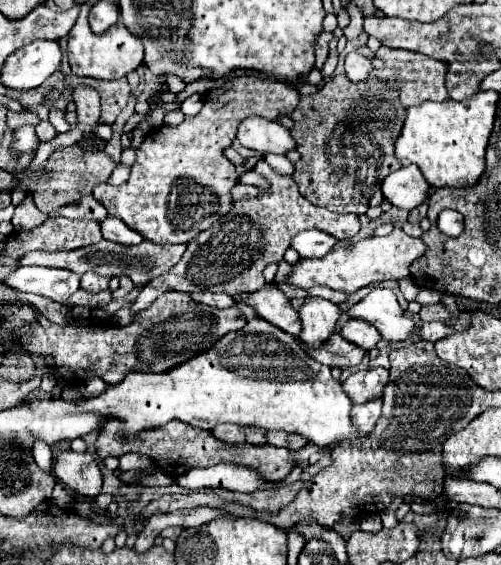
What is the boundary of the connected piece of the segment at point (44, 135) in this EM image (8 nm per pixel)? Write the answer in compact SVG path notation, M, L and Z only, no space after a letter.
M41 121L41 123L35 127L35 133L37 133L37 139L39 139L39 141L49 141L49 139L53 139L53 137L57 135L55 127L53 127L49 121Z

